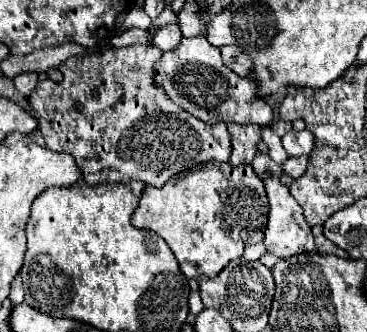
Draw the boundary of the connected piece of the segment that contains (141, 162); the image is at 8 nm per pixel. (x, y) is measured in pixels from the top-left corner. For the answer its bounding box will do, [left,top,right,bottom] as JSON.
[29,44,231,186]

